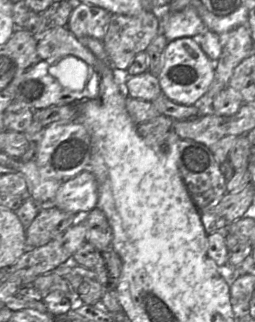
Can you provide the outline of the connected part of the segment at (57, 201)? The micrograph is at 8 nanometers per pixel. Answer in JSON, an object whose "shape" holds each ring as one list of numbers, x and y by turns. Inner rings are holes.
{"shape":[[84,170,62,183,52,204,65,212,77,214,93,210,97,207,98,199,97,180,89,170]]}

